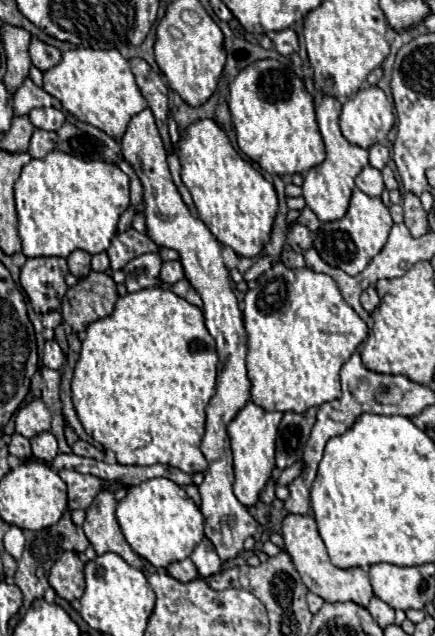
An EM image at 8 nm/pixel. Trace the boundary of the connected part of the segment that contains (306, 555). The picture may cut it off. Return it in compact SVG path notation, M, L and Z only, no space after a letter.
M286 515L284 523L282 523L282 537L286 543L286 551L292 557L294 567L298 569L302 583L306 585L308 591L316 593L318 597L322 597L328 603L352 601L352 603L362 605L362 607L366 607L368 601L374 597L368 573L364 573L358 567L356 569L338 569L330 563L328 553L324 549L324 541L318 535L314 517L310 517L310 515Z

